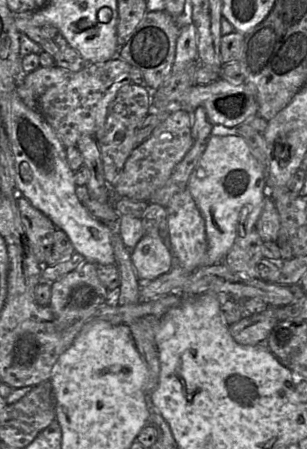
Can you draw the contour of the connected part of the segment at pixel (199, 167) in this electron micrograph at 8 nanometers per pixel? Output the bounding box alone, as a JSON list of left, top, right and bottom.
[187,135,265,266]

